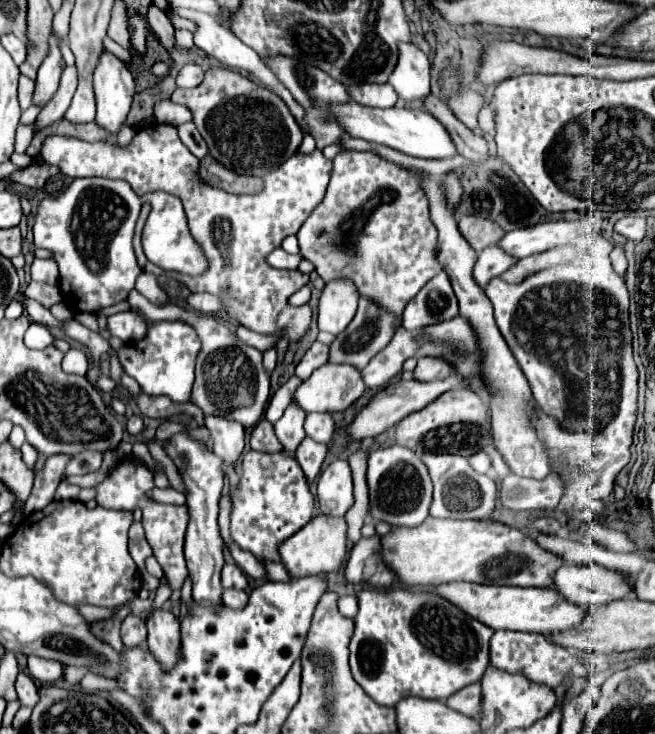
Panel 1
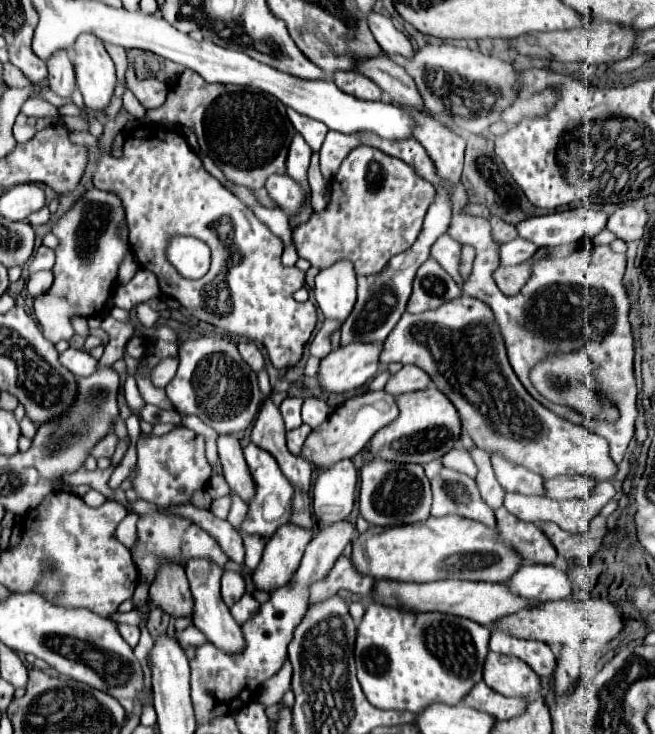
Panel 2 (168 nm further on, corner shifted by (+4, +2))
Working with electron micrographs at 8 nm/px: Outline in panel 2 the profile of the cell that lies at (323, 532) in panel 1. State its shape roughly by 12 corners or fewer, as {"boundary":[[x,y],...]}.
{"boundary":[[281,526],[253,570],[255,590],[291,582],[311,532]]}

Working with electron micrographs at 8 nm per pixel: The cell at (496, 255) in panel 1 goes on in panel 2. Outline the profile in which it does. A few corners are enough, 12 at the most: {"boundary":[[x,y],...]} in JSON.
{"boundary":[[525,238],[501,244],[501,264],[513,266],[539,250]]}

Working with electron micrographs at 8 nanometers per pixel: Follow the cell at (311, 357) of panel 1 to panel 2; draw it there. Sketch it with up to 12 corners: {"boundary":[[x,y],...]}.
{"boundary":[[325,320],[315,334],[309,352],[325,358],[331,352],[331,334],[341,322]]}

